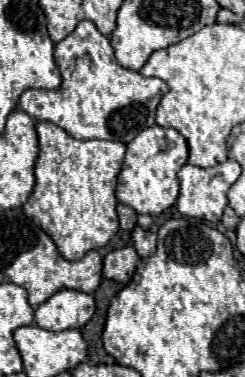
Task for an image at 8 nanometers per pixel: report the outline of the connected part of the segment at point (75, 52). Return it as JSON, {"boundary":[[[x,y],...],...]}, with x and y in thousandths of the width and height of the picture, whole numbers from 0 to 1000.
{"boundary":[[[327,56],[318,72],[220,125],[220,156],[253,194],[253,225],[229,241],[114,236],[90,247],[90,289],[155,316],[253,337],[310,369],[457,369],[522,379],[547,358],[637,321],[637,284],[686,247],[686,225],[645,204],[580,204],[482,172],[449,103],[424,98],[376,56]]]}

